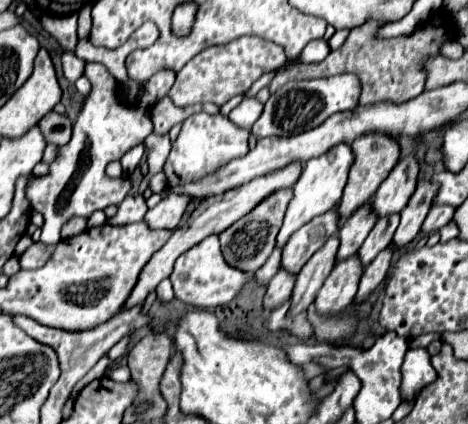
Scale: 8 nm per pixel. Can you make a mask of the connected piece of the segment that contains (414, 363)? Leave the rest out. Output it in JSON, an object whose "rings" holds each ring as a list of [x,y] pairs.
{"rings":[[[410,348],[402,364],[402,400],[412,402],[424,386],[436,380],[436,370],[430,364],[430,354],[426,348]]]}

